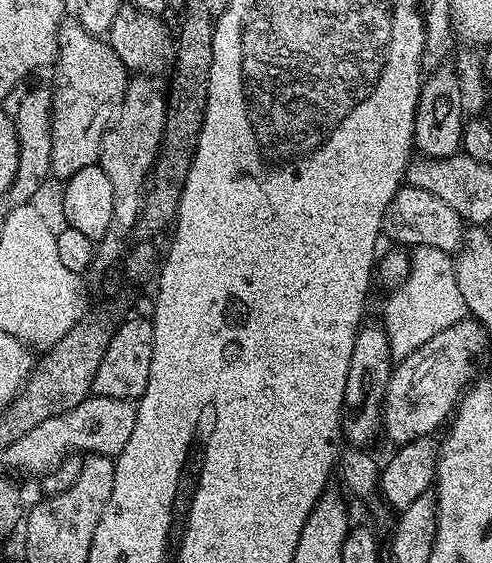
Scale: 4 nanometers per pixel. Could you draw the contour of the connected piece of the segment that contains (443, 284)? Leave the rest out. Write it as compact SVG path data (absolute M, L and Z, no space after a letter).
M416 247L412 251L412 266L404 282L392 291L381 310L380 321L390 342L394 359L405 358L415 352L431 336L439 336L443 328L451 328L466 317L465 301L459 293L459 280L455 276L455 262L450 254L439 248Z

